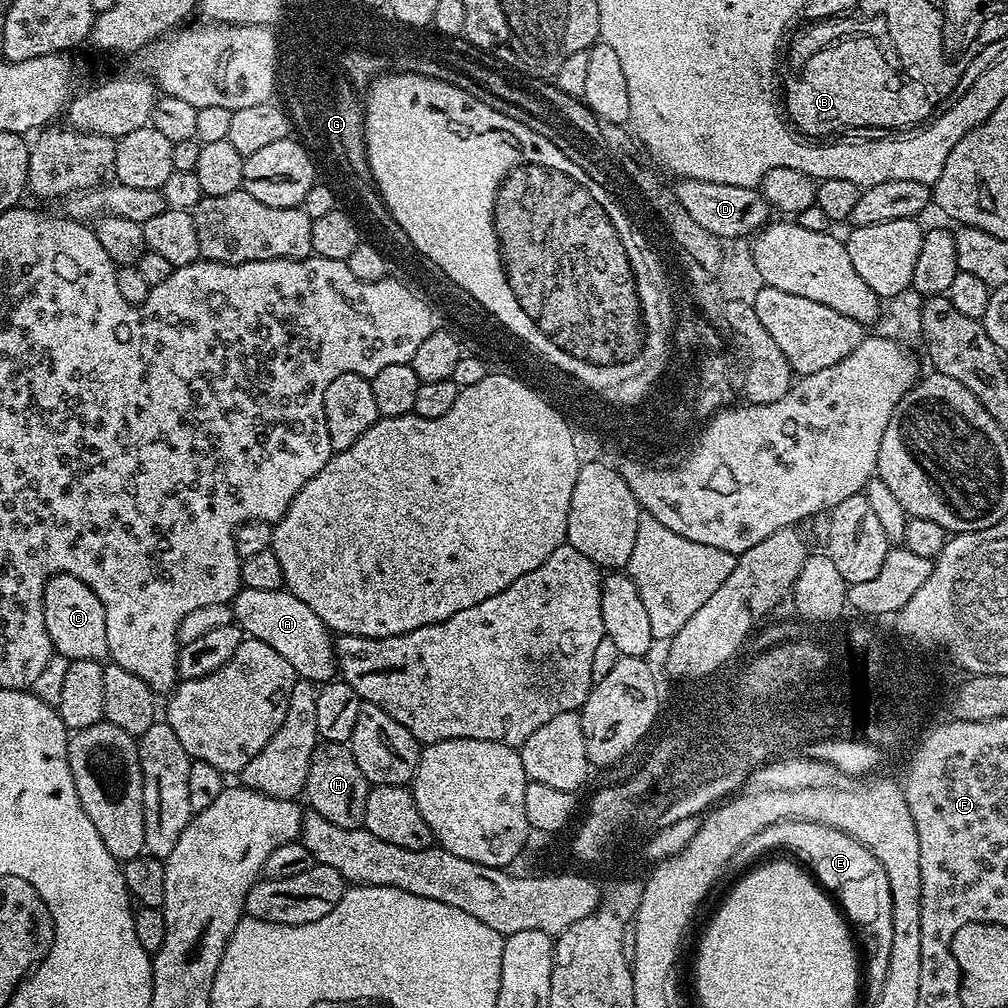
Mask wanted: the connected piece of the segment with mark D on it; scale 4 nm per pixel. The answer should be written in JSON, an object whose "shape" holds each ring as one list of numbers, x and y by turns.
{"shape":[[677,179,674,184,674,195,677,202,684,207,686,214,698,222,698,226,710,230,710,234,723,239,755,237,761,228,769,223,774,209,763,193,756,188,726,186,722,182,702,182,701,180]]}

